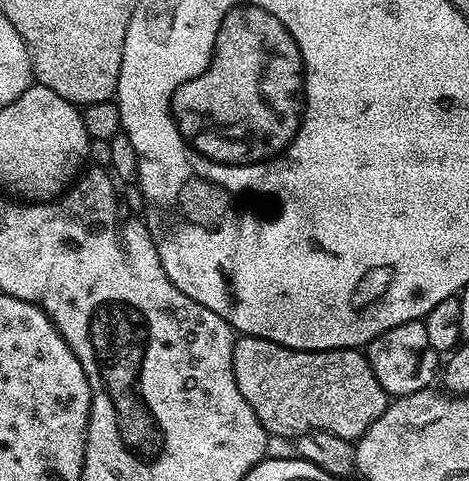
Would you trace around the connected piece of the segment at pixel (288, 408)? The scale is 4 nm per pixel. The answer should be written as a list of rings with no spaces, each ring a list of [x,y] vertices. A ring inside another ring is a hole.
[[[241,335],[233,343],[233,370],[243,399],[251,403],[251,411],[266,434],[277,437],[296,439],[314,429],[356,442],[383,415],[391,400],[379,387],[379,379],[375,379],[369,358],[361,349],[288,349],[267,339]]]

